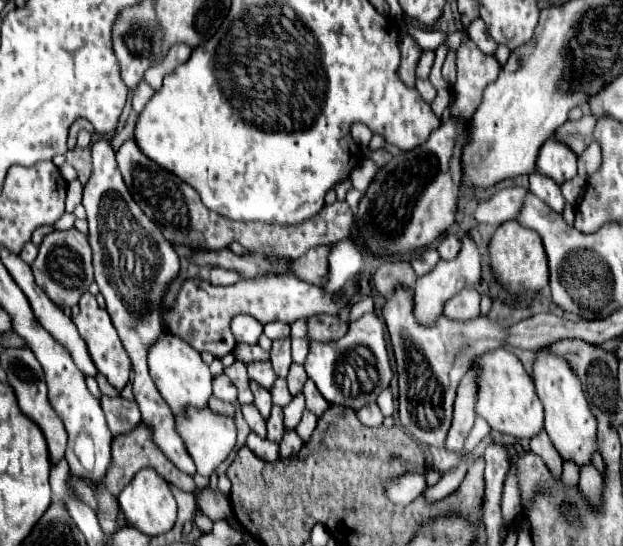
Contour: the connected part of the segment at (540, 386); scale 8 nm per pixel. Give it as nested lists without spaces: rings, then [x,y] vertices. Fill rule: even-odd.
[[[538,349],[534,363],[534,387],[544,405],[544,431],[562,461],[572,461],[578,467],[590,465],[596,451],[596,419],[590,413],[582,385],[570,365],[564,359],[550,355],[546,349]]]

